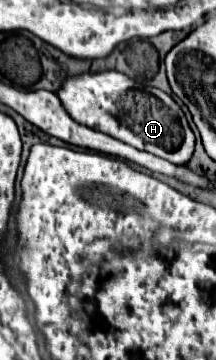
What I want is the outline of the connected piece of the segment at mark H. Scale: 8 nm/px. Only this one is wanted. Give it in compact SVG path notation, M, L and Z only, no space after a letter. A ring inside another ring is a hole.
M117 70L69 76L57 90L61 104L73 120L93 130L101 130L137 150L151 152L173 164L185 164L195 148L195 136L185 122L183 110L165 92L145 92L137 80Z

